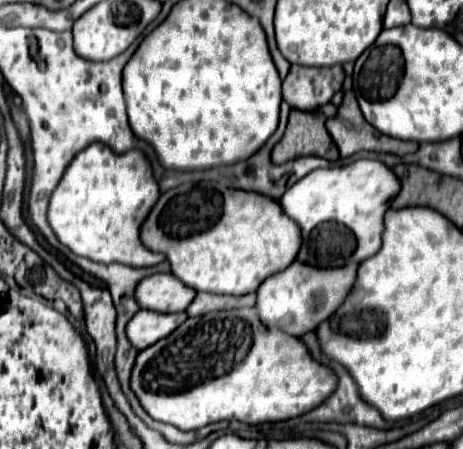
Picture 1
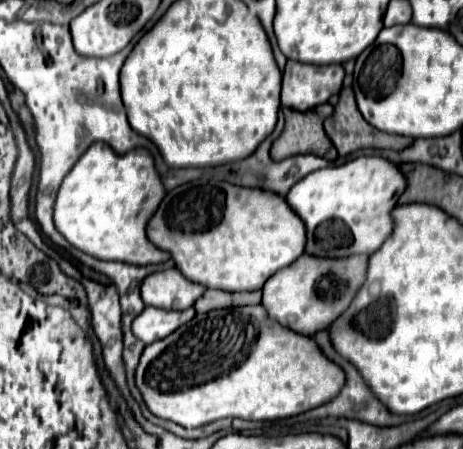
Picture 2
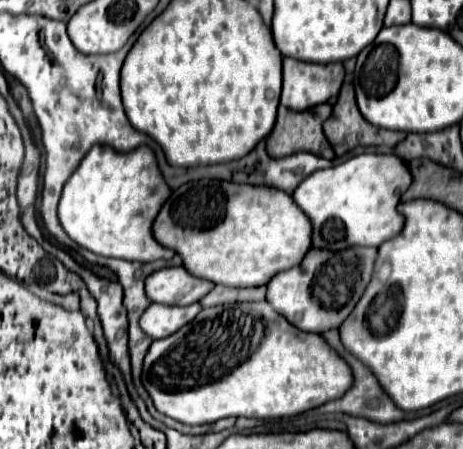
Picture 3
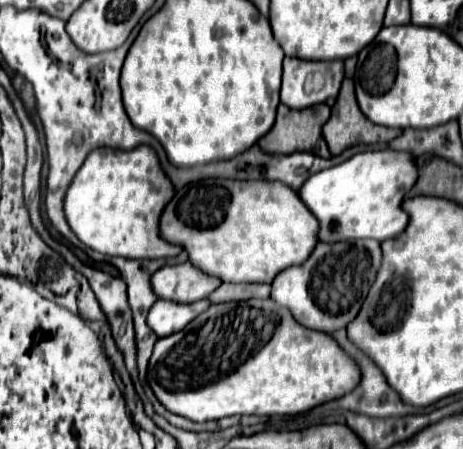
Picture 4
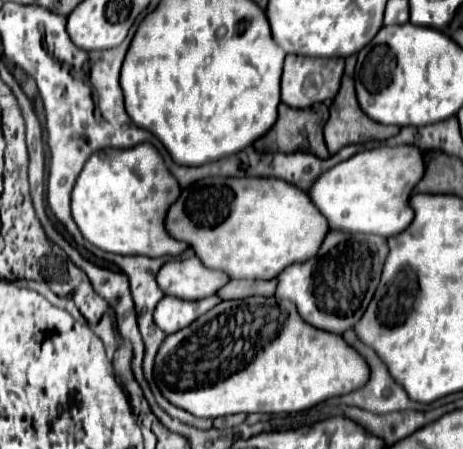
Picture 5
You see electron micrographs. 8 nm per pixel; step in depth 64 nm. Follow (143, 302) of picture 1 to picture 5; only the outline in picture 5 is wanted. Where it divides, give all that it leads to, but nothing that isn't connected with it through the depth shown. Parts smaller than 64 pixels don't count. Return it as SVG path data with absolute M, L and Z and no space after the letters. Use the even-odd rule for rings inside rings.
M192 256L188 260L166 262L160 268L156 282L168 296L182 300L200 300L216 294L228 282L228 276L224 276L224 272L212 272L210 268L204 268L204 264Z

